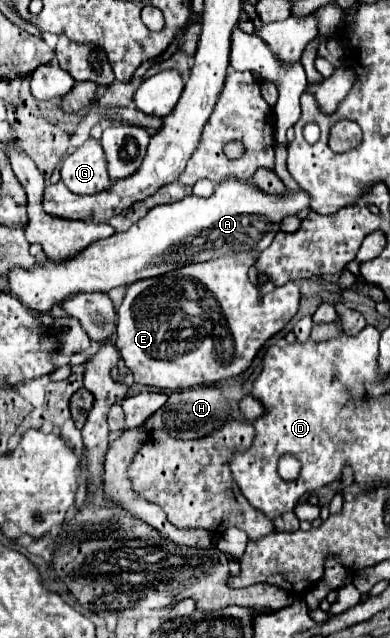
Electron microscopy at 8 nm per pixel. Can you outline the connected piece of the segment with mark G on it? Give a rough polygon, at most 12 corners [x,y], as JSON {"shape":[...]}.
{"shape":[[87,140],[63,160],[63,184],[77,196],[111,186],[103,148]]}

